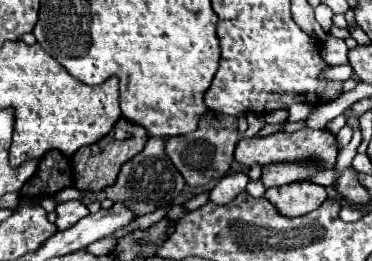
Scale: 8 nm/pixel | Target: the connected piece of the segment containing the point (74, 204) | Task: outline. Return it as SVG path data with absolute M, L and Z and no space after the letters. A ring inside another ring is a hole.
M66 201L56 207L56 213L58 213L56 227L62 231L62 229L76 225L84 215L88 215L88 209L82 201Z

